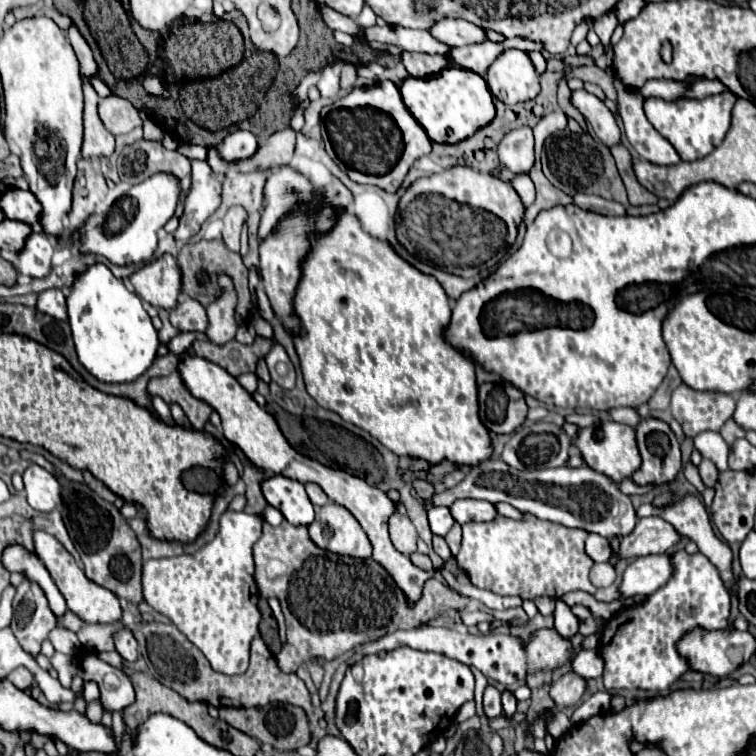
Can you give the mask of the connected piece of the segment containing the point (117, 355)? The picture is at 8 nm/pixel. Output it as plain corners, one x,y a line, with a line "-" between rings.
93,265
87,273
77,275
71,293
67,297
67,307
69,307
69,325
73,331
73,341
77,349
77,357
81,365
99,381
105,383
131,383
139,375
143,375
153,359
157,357
157,349
161,345
159,335
151,323
151,317
143,309
143,303
137,293
131,293
123,281
115,279
113,273
105,265

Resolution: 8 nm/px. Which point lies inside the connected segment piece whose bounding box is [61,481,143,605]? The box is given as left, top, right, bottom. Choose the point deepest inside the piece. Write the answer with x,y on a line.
109,550

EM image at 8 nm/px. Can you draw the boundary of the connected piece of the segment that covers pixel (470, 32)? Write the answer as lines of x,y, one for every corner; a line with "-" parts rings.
443,19
431,29
431,33
449,47
461,47
461,45
487,41
485,29
465,19

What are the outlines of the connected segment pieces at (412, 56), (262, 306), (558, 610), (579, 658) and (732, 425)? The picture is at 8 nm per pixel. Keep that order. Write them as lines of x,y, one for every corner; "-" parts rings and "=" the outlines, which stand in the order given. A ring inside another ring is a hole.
403,51
401,57
411,77
431,77
449,65
449,59
445,55
=
259,285
256,289
256,296
258,302
258,309
260,315
267,321
271,322
275,317
275,314
271,308
269,299
263,289
262,285
=
557,599
557,607
555,607
555,629
563,637
573,637
579,633
579,619
571,613
569,605
563,603
561,599
=
581,651
571,659
573,671
577,675
583,675
585,679
593,679
593,677
601,677
603,675
603,659
599,657
597,651
=
729,419
729,421
723,425
721,435
723,435
723,439
727,441
727,445
733,447
733,443
735,443
737,439
743,439
743,437
745,437
745,431
743,431
733,419

